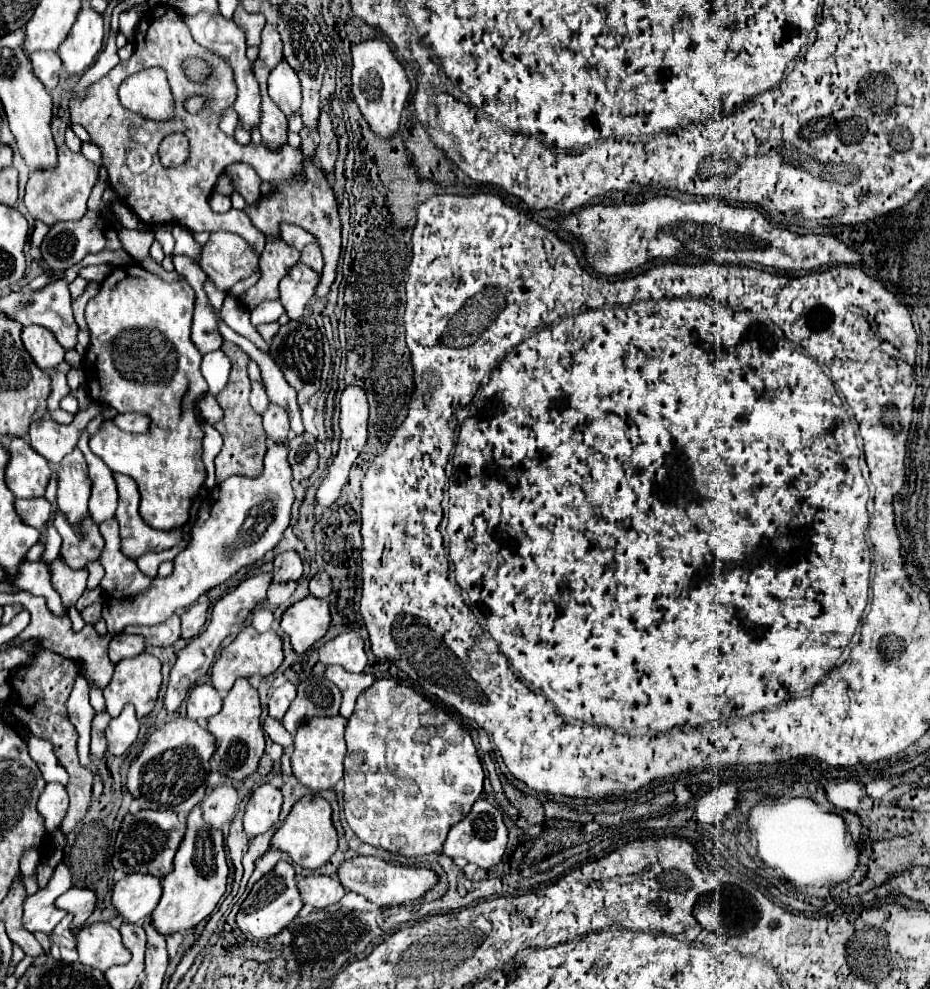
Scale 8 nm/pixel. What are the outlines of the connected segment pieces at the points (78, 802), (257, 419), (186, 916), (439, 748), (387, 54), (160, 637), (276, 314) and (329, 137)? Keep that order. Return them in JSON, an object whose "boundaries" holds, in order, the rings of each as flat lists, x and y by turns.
{"boundaries":[[[41,647,39,653,31,661,15,667,7,679,11,685,11,691,19,691,19,709,11,709,13,715,17,719,21,719,33,731,35,737,47,739,53,743,55,757,69,773,69,783,65,789,69,793,71,803,69,803,67,815,61,823,63,833,69,833,85,817,87,807,89,807,89,799,91,799,91,785,93,785,93,775,85,767,81,767,81,763,79,763,77,731,71,725,67,709,65,709,65,701,71,693,71,687,73,687,77,675,79,673,77,673,77,667,73,661]],[[223,341,221,351,231,359,231,375,229,375,227,387,217,395,217,401,225,411,225,417,219,423,215,423,215,429,223,437,223,449,219,451,219,455,214,460,217,483,223,483,223,479,231,475,243,475,243,477,261,475,267,451,266,433,261,425,261,415,257,415,253,407,249,405,251,379,247,375,247,363,251,359,241,351,241,347,235,347,231,341]],[[199,807,189,813,187,825,187,833,175,855,175,867,163,877,163,895,157,909,151,913,151,925,165,937,195,927,199,921,209,917,225,893,229,875,221,831,207,827]],[[377,679,359,695,345,727,345,741,343,811,353,833,373,847,405,857,441,853,449,827,463,821,483,793,485,771,469,729,415,689,399,685,395,679]],[[365,41,361,45,351,47,353,55,353,85,351,93,355,103,359,105,365,121,369,123,371,131,381,137,393,137,399,127,401,111,409,95,409,79,399,65,399,61,393,57,391,49,383,41]],[[173,615,169,621,155,625,155,627,127,627,127,633,141,633,147,641,147,645,153,647,171,647,181,637,179,617]],[[279,300,263,301,259,307,255,307,251,311,251,325,253,327,259,327,263,323,271,323,271,321,277,321,281,315,283,315,283,305,279,303]],[[323,111,319,117,319,147,317,147,317,159,323,171,327,171,327,177,333,179,333,167,337,159,337,135,331,127,329,115]]]}

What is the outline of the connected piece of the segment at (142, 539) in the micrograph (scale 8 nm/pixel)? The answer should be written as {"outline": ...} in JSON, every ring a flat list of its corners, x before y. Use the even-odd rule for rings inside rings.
{"outline":[[113,473,119,491,119,507,117,507,117,521,121,531,121,549,125,555,137,559,149,551,165,551,183,541,183,529,173,531,157,531,143,523,139,517,139,491,135,481,127,475]]}

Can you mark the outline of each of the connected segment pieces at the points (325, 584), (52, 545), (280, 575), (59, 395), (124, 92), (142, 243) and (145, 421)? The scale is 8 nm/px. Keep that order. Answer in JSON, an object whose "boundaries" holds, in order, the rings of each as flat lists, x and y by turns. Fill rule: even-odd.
{"boundaries":[[[317,571,317,575,309,581,309,591,319,599,327,599,331,593,331,577,325,571]],[[49,525,45,529,45,539,43,539,43,545,45,545,45,551,41,555,41,563,51,563,57,555,59,555,59,547,61,547,61,535,57,533,57,529,53,525]],[[283,551,273,561,273,581,297,581,303,575,303,561,297,551]],[[51,373,51,395,49,395,49,401,47,401,49,413,59,409,59,401,69,393,71,393,71,389,65,381,65,373]],[[149,67,127,77,119,87,119,99,127,109,151,121,171,119,175,115,171,87,161,67]],[[121,229,119,239,123,243,123,249,135,259,143,261,149,257,149,247,153,243,153,233,151,231,131,231,131,229]],[[123,413,113,417,113,423,127,431,127,433,147,433,149,431,149,417,141,413]]]}

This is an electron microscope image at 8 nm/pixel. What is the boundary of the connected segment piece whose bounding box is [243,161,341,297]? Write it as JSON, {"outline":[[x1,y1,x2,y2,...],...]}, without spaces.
{"outline":[[303,161,305,165,305,177,307,181,301,183,293,183,293,185,283,185,283,187,275,187,275,193,271,195,263,195,263,199,259,199,257,205,253,207,245,207,243,211,247,213,247,217,251,219,251,223,265,235,265,237,281,237,281,225,289,223,289,225,297,225,309,233,313,233,319,241,323,259,325,259,325,267,323,267,323,275,321,281,315,289,315,297,325,297,337,277,337,259,339,259,339,251,341,251,341,221,339,221,339,213,337,213,337,201,333,195,333,189,325,177,325,173,315,167,315,163]]}

